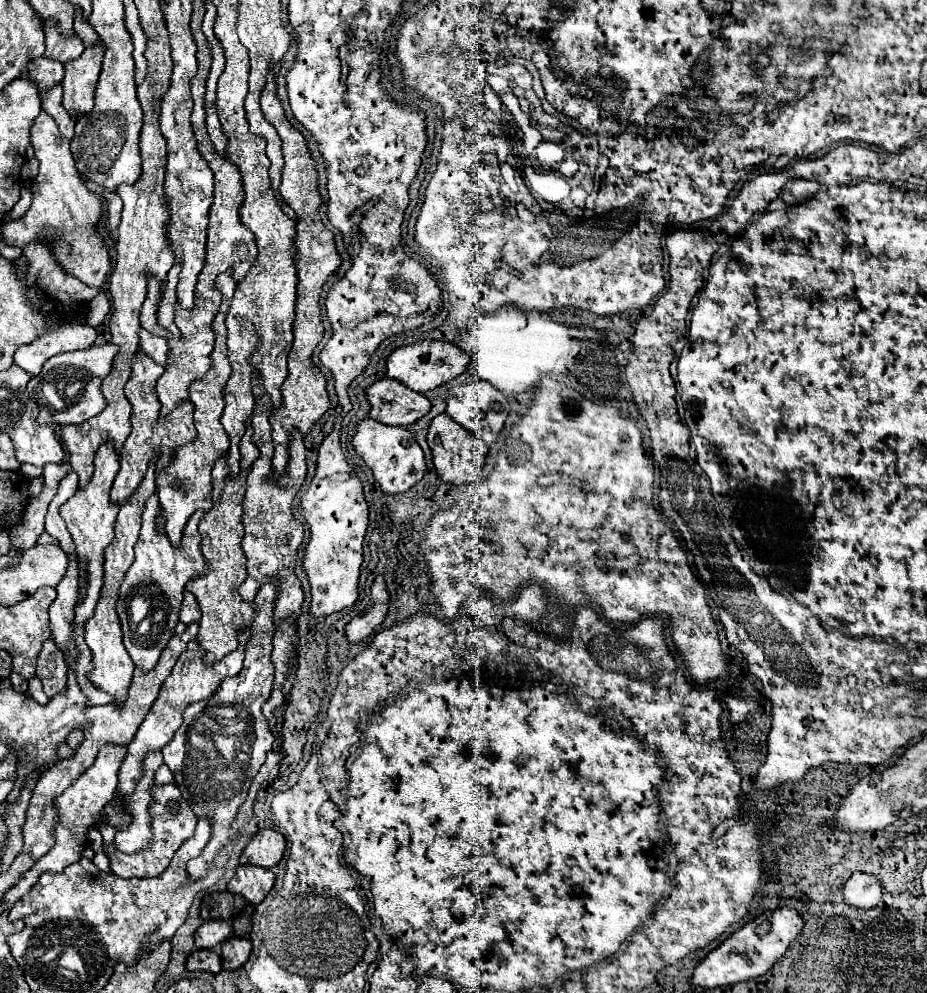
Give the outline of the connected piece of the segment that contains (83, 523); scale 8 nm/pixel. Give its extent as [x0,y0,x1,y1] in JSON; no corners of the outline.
[61,442,119,624]

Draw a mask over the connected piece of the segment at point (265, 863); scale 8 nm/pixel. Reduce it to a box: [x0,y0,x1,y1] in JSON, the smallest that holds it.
[241,830,285,868]

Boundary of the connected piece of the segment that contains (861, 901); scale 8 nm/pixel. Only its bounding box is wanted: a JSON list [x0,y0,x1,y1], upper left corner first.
[843,872,883,910]

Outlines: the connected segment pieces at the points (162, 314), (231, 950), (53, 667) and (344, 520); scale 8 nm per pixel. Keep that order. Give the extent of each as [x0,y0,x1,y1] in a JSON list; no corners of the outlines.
[[159,266,179,334],[221,936,251,970],[37,640,67,698],[301,424,367,616]]

